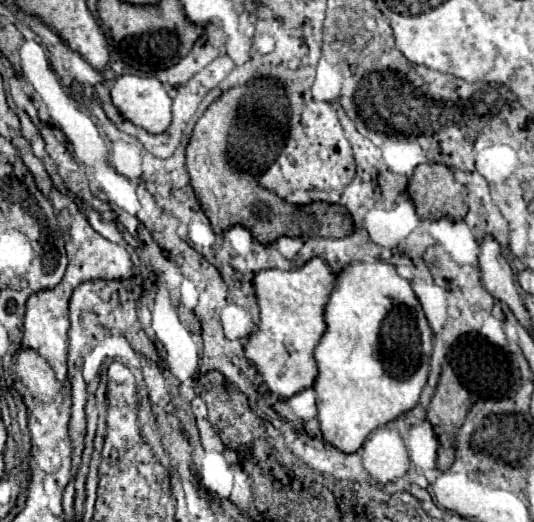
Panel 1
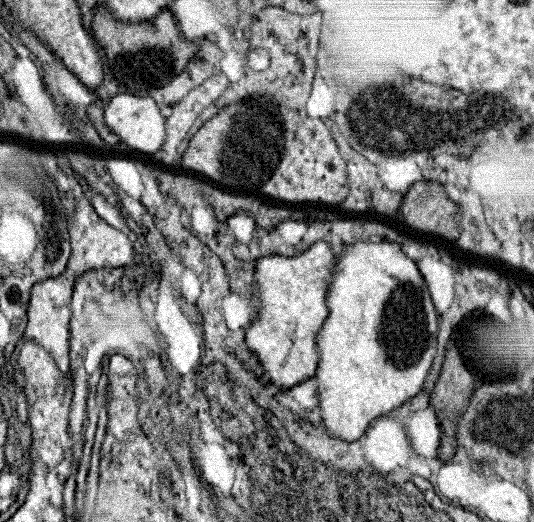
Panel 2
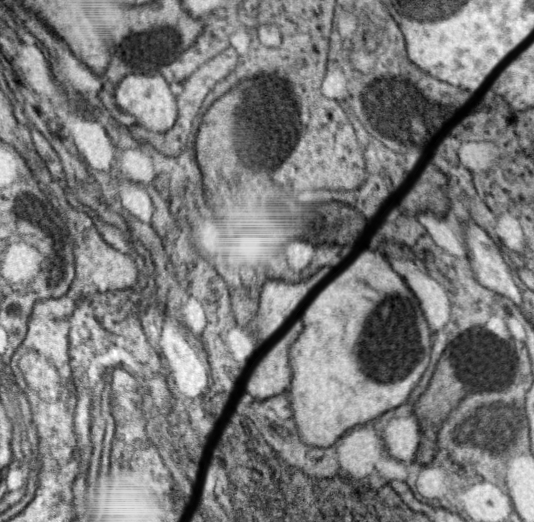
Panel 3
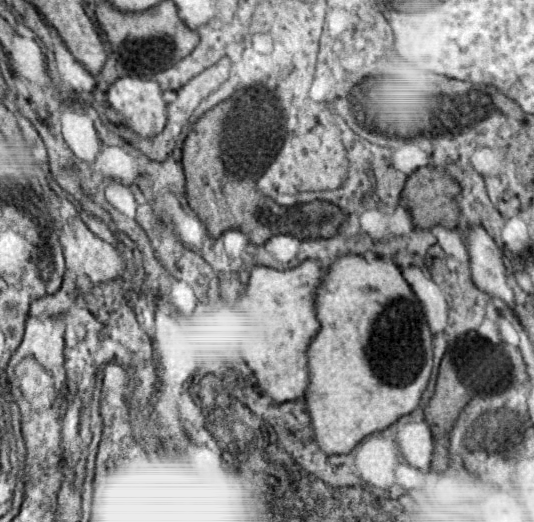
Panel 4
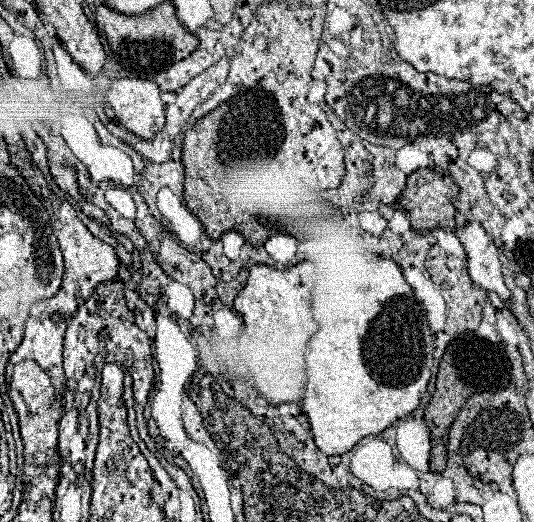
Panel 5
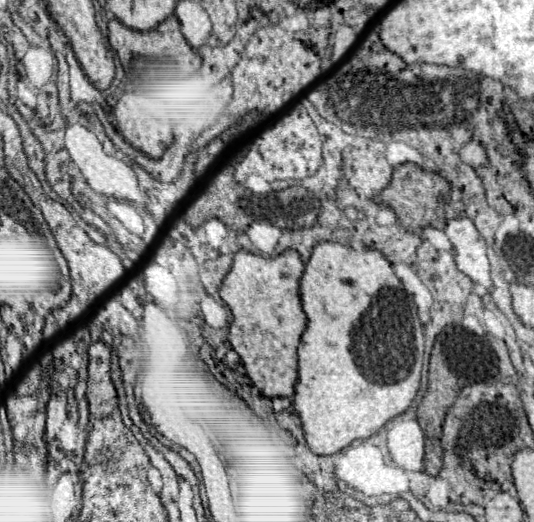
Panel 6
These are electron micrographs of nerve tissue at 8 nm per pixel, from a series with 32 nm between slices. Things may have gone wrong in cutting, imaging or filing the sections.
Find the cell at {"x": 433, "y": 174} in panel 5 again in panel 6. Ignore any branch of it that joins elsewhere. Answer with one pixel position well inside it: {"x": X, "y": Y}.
{"x": 418, "y": 195}

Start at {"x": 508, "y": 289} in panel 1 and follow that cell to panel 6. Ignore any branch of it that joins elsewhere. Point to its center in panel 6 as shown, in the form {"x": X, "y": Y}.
{"x": 471, "y": 250}

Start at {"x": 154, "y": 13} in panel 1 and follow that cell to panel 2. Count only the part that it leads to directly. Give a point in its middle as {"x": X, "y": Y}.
{"x": 148, "y": 55}

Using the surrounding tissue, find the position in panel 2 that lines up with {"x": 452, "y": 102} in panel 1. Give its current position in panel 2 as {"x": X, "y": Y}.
{"x": 448, "y": 114}

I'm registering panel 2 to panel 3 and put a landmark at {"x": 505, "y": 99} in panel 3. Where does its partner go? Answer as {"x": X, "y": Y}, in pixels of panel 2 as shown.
{"x": 514, "y": 114}

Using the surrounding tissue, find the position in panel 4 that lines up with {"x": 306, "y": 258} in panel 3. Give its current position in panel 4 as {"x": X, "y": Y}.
{"x": 293, "y": 250}

